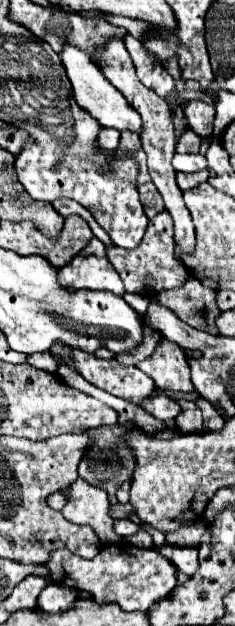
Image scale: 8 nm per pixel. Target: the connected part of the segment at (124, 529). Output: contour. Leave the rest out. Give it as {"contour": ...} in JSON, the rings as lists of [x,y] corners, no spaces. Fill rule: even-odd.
{"contour":[[[119,519],[119,521],[115,521],[115,531],[119,535],[123,535],[123,537],[129,537],[129,535],[137,533],[137,529],[139,529],[139,525],[133,523],[131,519]]]}

